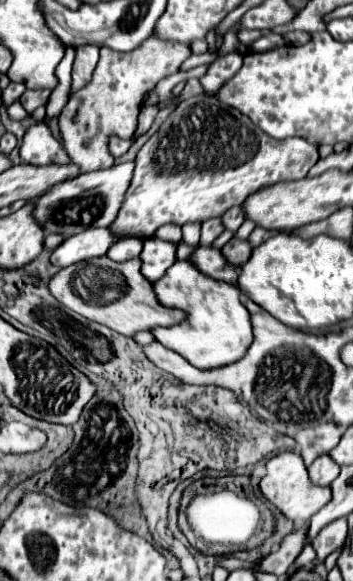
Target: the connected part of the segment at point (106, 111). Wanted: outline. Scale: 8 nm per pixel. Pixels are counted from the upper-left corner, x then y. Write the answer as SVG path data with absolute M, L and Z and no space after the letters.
M154 34L132 52L114 52L100 48L100 60L88 86L76 90L58 116L64 148L70 160L84 170L102 170L114 164L108 150L110 138L132 138L142 100L162 78L174 74L178 66L190 56L190 46L180 42L162 42Z

